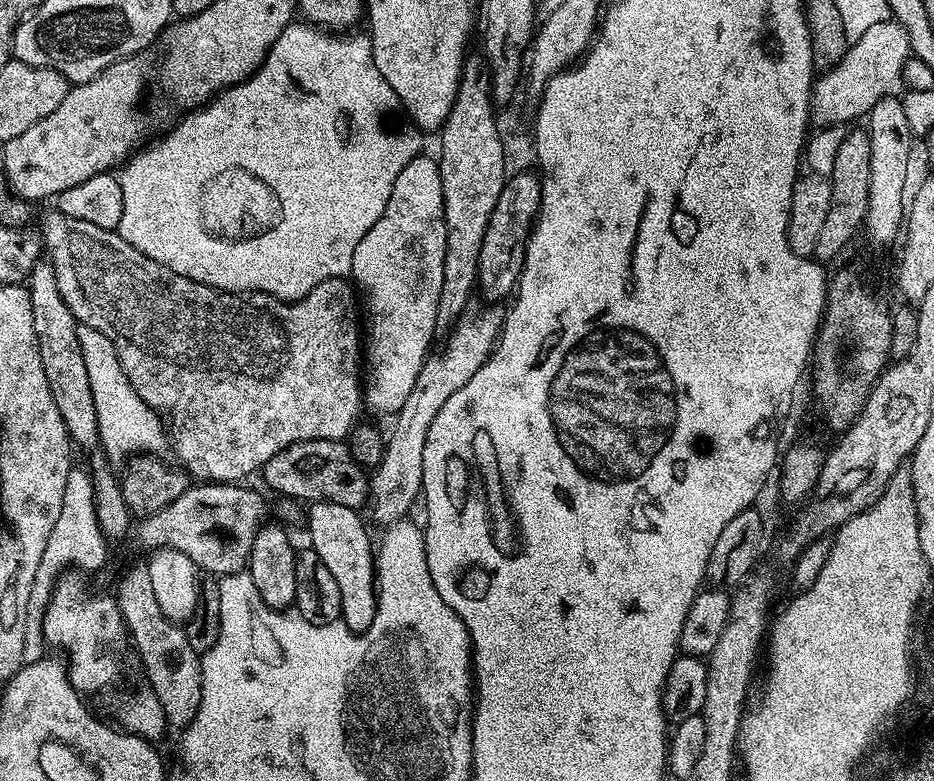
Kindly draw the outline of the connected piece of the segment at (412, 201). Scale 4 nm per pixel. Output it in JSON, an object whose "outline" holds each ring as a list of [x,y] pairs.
{"outline":[[[421,154],[398,174],[382,218],[366,230],[354,250],[350,276],[362,297],[362,304],[372,304],[372,312],[438,314],[444,281],[444,247],[446,228],[440,165],[433,157],[431,160],[427,154]]]}

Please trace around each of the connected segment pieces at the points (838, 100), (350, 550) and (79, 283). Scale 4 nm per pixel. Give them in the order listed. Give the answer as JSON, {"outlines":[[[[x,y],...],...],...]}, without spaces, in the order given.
{"outlines":[[[[890,18],[870,26],[866,34],[849,43],[844,56],[834,67],[827,69],[824,76],[812,86],[810,120],[816,126],[840,126],[843,120],[868,114],[872,107],[887,96],[899,93],[905,87],[904,64],[910,57],[908,35],[901,24]]],[[[321,500],[313,503],[309,512],[306,512],[306,520],[308,516],[308,536],[310,546],[318,554],[318,558],[322,558],[322,566],[326,566],[326,570],[330,570],[330,574],[334,577],[334,582],[338,582],[338,594],[340,595],[340,616],[343,623],[347,624],[353,632],[359,634],[363,632],[376,613],[376,594],[378,584],[376,578],[376,565],[374,563],[374,550],[370,548],[366,532],[360,522],[361,513],[350,506],[342,506],[338,502],[326,502]]],[[[52,210],[44,220],[42,244],[46,252],[52,255],[50,263],[54,278],[58,278],[58,290],[66,306],[70,306],[70,310],[83,327],[98,330],[106,334],[106,338],[110,338],[110,342],[116,347],[124,373],[128,375],[128,381],[134,386],[136,393],[170,421],[171,443],[174,448],[176,444],[177,454],[188,463],[187,471],[193,477],[196,475],[196,478],[203,478],[208,482],[240,482],[243,481],[243,476],[250,475],[255,468],[256,471],[263,469],[267,460],[274,458],[274,454],[292,444],[303,440],[343,441],[353,431],[357,423],[356,410],[362,402],[362,324],[360,320],[356,321],[358,296],[347,279],[327,280],[310,290],[310,294],[306,294],[302,300],[287,302],[276,296],[267,296],[265,292],[222,292],[202,282],[194,282],[170,270],[170,266],[162,266],[162,262],[154,262],[154,258],[142,254],[142,250],[123,240],[119,231],[94,226],[94,222],[82,222],[78,218],[61,216],[56,210]]]]}

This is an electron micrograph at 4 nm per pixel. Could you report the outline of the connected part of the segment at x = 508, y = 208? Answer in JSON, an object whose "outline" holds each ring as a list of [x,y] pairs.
{"outline":[[[530,170],[507,179],[492,210],[478,258],[478,288],[488,300],[500,300],[517,287],[528,238],[540,211],[540,181],[539,175]]]}

